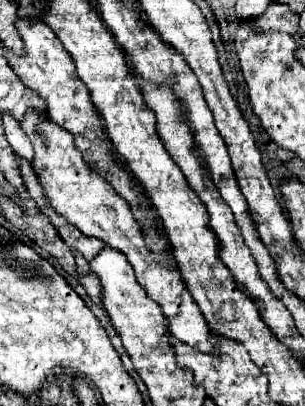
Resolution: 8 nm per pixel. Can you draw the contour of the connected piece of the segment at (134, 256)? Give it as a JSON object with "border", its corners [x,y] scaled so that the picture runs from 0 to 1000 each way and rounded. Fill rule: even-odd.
{"border":[[[92,271],[79,281],[79,291],[66,296],[66,315],[79,320],[79,330],[98,340],[105,360],[111,360],[105,414],[111,414],[111,429],[118,429],[131,458],[151,473],[164,507],[190,527],[203,527],[230,552],[243,552],[262,571],[275,571],[282,581],[308,581],[308,586],[334,591],[341,601],[413,626],[413,635],[439,655],[446,685],[452,685],[452,695],[466,695],[466,709],[479,714],[479,724],[505,744],[518,744],[525,759],[538,764],[564,828],[649,857],[656,867],[695,867],[695,857],[689,857],[695,847],[682,842],[689,808],[682,808],[649,749],[630,739],[623,719],[610,714],[610,700],[597,695],[590,670],[570,660],[551,660],[551,655],[525,655],[505,640],[498,621],[485,616],[485,606],[466,586],[459,557],[439,542],[426,507],[413,507],[413,493],[393,478],[380,478],[374,463],[275,399],[269,379],[243,360],[243,340],[230,340],[230,325],[190,315],[184,300],[170,300],[164,291],[138,286],[118,271]]]}

